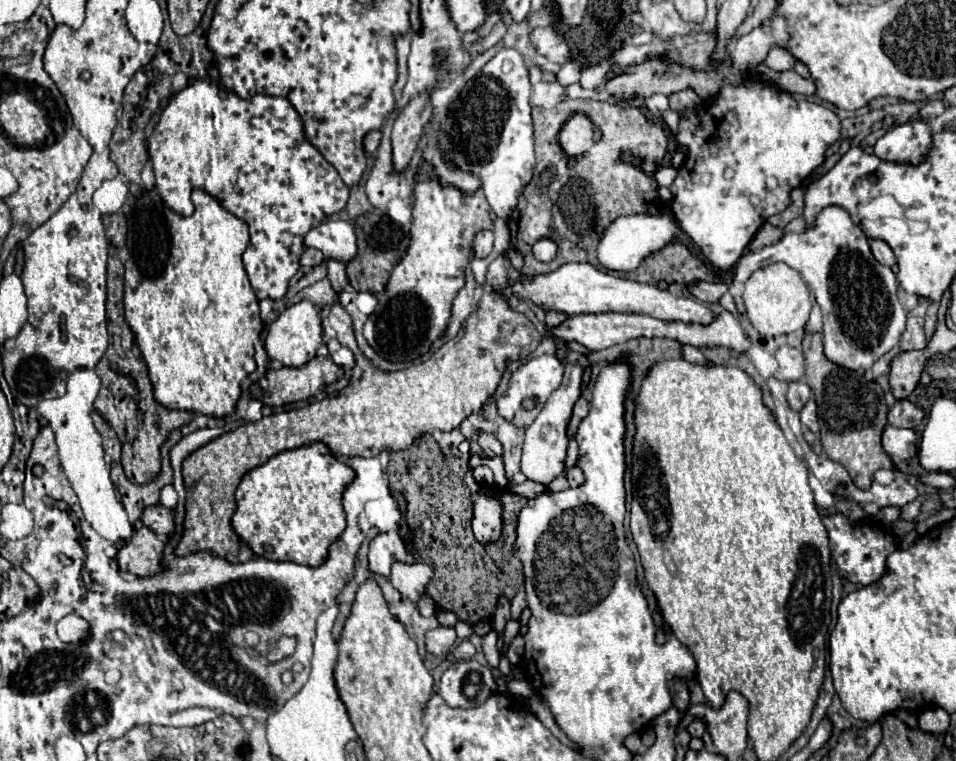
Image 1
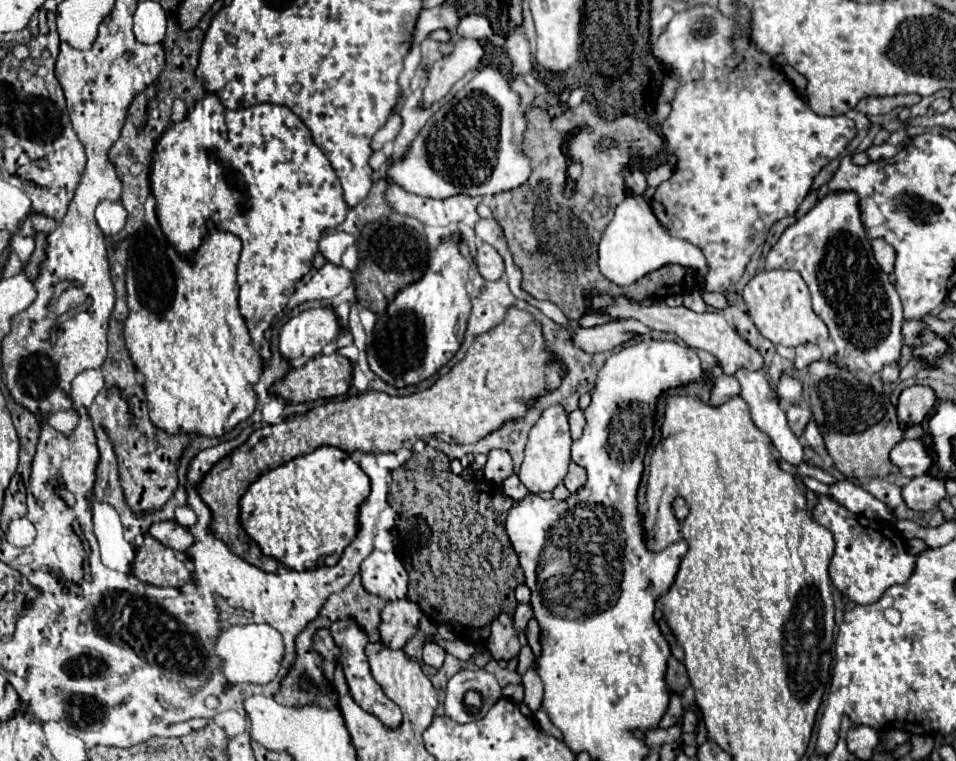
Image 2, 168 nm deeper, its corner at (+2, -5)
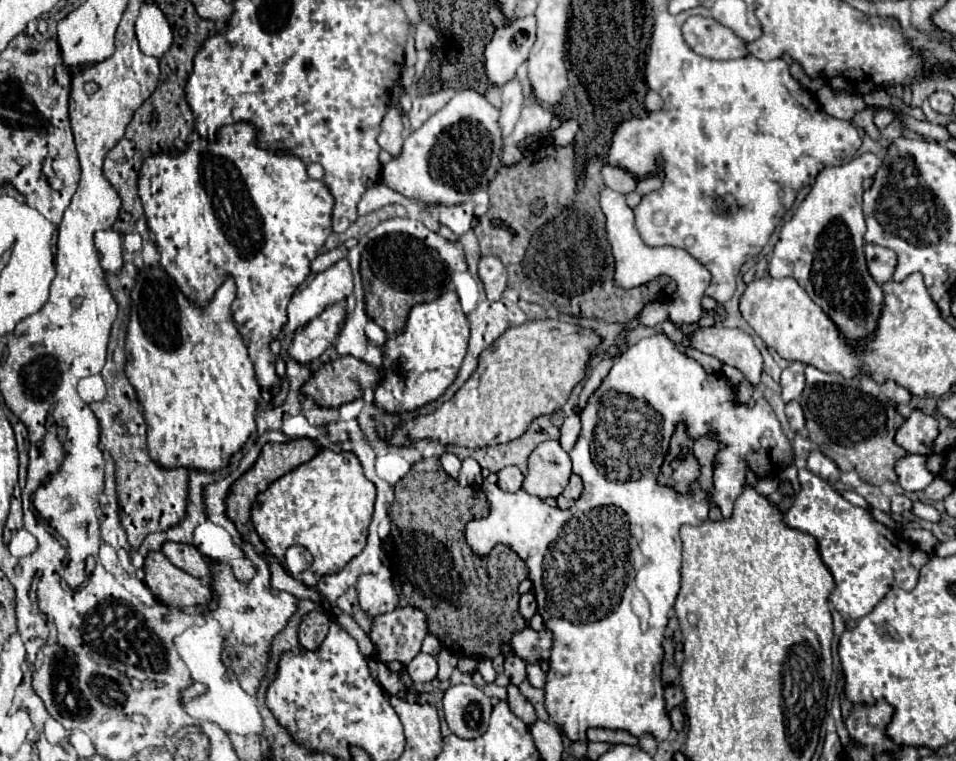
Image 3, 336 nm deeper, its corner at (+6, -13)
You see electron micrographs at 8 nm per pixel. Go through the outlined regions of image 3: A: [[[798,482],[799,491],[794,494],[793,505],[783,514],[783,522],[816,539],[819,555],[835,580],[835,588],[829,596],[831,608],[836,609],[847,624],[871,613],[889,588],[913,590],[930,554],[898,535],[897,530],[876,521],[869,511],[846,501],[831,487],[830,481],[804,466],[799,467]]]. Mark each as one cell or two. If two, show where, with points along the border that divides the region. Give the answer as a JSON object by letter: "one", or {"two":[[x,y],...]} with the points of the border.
{"A":"one"}

